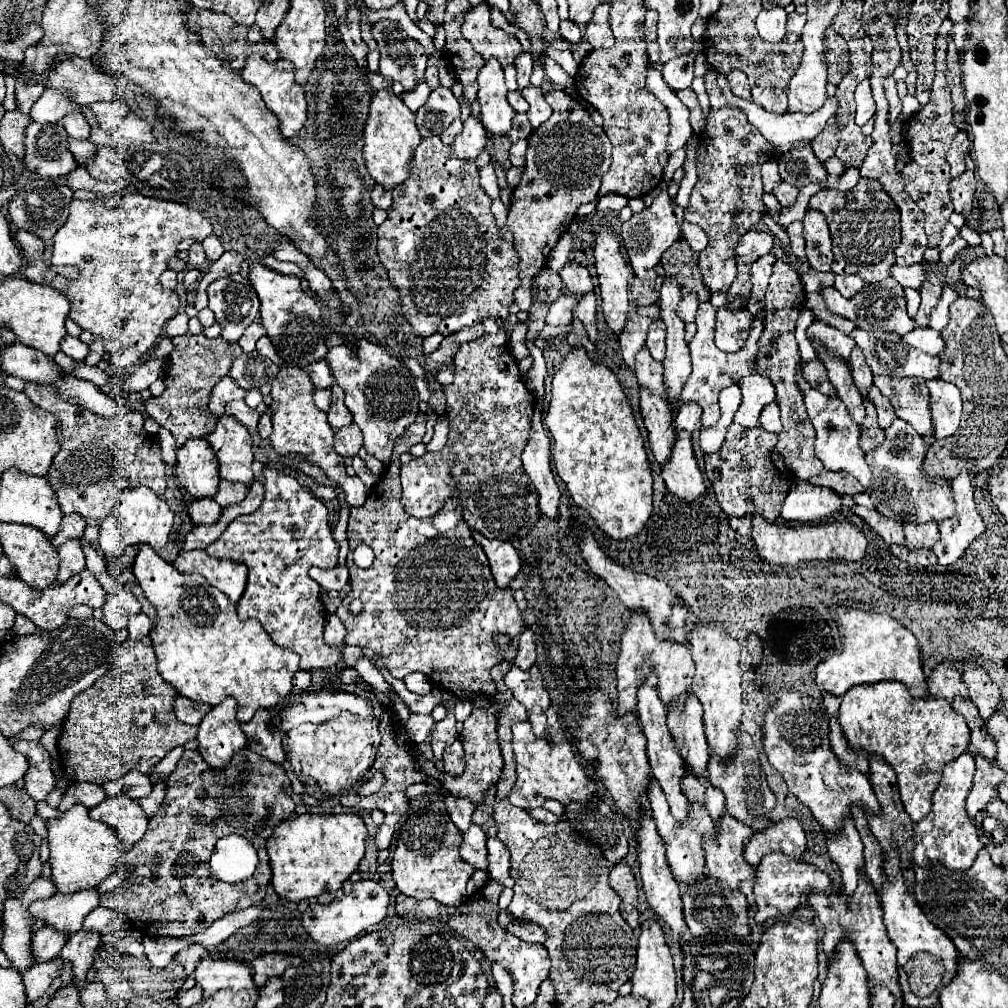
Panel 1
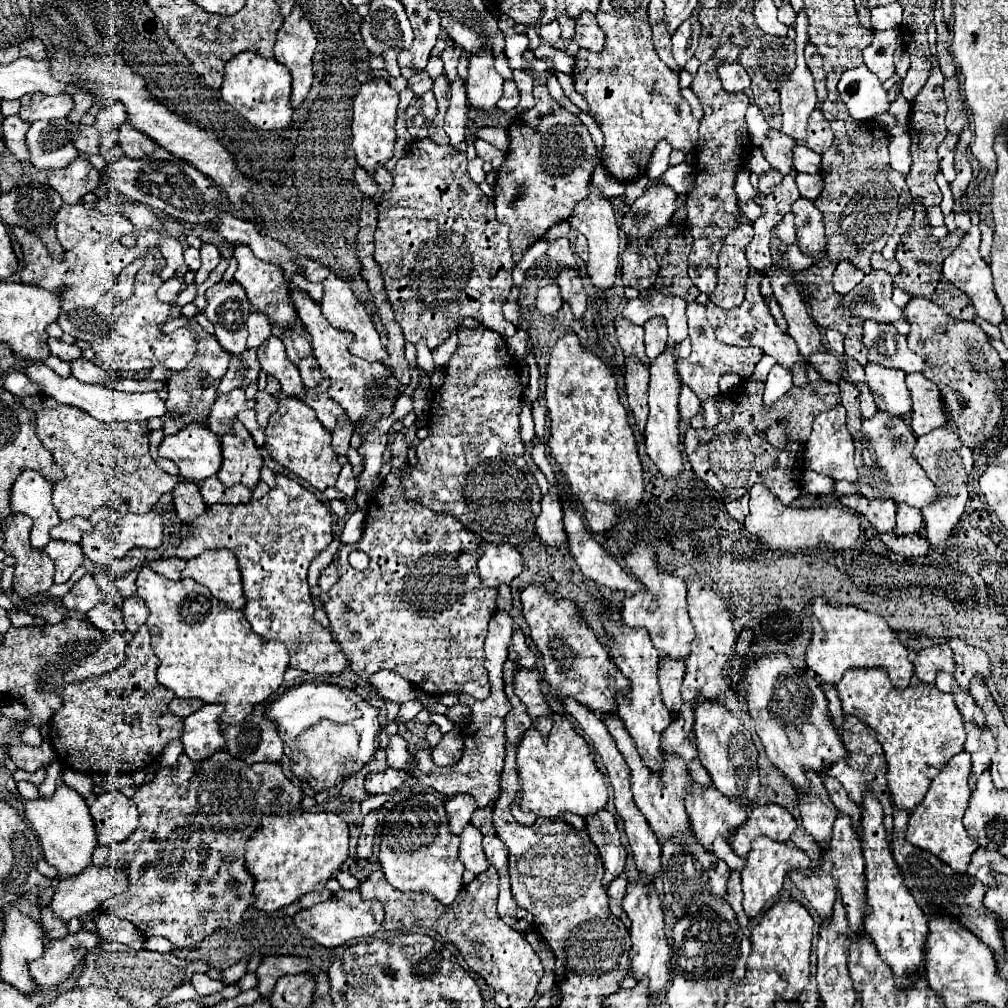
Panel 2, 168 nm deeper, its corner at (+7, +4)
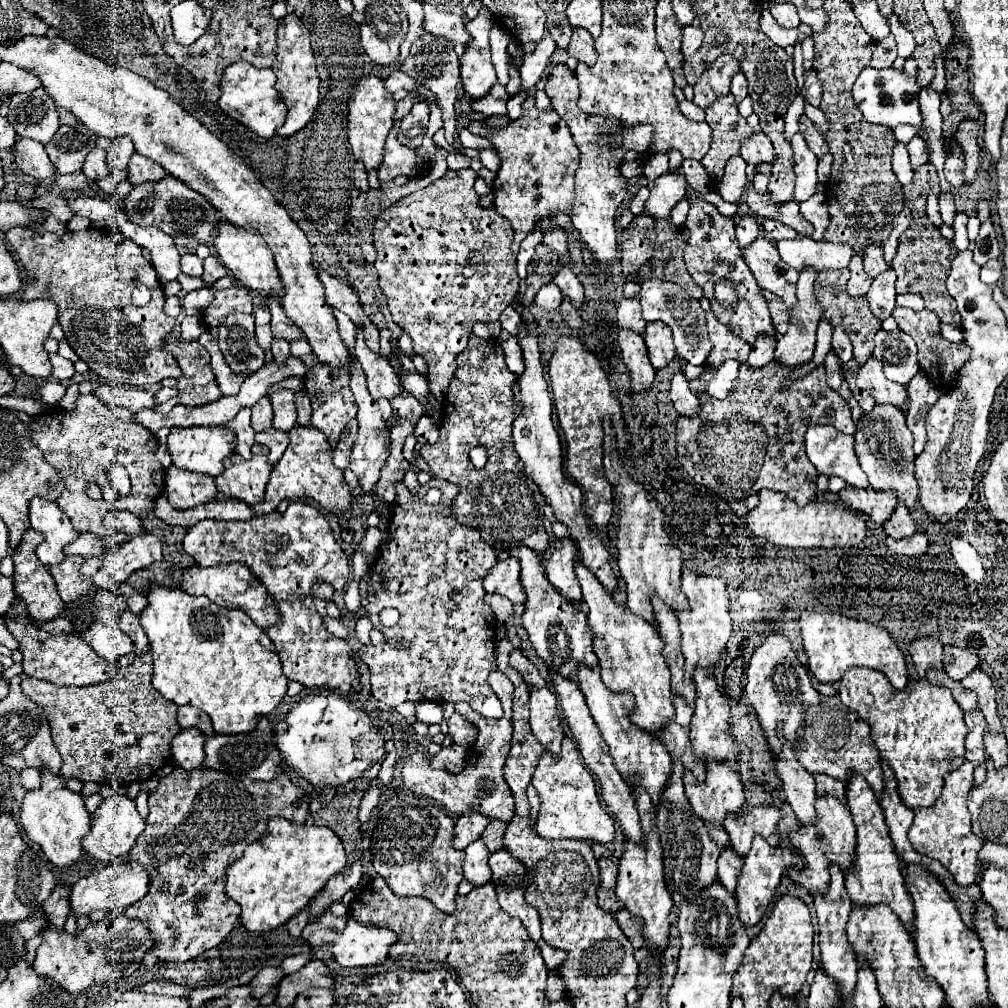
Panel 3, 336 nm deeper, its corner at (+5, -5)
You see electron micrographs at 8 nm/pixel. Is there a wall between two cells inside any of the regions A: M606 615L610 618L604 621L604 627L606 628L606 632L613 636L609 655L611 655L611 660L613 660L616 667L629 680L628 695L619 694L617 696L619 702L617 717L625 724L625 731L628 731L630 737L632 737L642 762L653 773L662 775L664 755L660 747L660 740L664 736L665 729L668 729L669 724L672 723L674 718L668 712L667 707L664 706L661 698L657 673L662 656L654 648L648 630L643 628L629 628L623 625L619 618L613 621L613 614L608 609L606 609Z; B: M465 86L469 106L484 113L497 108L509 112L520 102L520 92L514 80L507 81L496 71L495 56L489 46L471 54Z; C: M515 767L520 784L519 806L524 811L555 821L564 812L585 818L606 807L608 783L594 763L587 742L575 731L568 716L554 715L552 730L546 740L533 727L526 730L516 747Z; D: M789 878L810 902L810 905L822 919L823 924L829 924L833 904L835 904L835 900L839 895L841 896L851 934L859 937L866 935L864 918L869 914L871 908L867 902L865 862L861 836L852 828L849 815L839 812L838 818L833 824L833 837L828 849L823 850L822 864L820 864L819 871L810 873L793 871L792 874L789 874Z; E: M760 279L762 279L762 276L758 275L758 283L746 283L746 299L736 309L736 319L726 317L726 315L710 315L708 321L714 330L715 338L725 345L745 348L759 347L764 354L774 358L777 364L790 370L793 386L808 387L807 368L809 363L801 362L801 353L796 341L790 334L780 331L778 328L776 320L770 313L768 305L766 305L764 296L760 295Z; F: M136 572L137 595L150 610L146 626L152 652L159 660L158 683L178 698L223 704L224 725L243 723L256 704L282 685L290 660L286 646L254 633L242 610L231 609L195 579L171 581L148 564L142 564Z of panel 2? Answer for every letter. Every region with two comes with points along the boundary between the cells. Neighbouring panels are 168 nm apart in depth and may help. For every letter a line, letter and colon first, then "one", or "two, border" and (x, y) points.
A: one
B: two, border (505, 80), (502, 83), (502, 93), (497, 101), (497, 107)
C: one
D: one
E: one
F: one

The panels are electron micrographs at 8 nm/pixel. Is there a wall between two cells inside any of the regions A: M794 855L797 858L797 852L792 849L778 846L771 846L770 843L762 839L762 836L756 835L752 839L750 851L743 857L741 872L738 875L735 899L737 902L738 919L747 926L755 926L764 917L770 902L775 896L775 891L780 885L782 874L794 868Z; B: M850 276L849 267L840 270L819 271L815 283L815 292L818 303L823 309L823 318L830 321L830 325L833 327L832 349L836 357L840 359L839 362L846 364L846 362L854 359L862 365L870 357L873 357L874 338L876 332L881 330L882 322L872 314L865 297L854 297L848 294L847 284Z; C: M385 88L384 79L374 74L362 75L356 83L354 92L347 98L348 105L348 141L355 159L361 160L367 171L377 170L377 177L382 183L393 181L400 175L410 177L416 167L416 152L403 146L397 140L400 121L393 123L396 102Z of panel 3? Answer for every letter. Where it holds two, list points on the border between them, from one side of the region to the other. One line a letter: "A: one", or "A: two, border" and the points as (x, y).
A: one
B: two, border (833, 327), (840, 326), (846, 332), (851, 341), (853, 358)
C: two, border (393, 123), (386, 136), (382, 158), (377, 169)

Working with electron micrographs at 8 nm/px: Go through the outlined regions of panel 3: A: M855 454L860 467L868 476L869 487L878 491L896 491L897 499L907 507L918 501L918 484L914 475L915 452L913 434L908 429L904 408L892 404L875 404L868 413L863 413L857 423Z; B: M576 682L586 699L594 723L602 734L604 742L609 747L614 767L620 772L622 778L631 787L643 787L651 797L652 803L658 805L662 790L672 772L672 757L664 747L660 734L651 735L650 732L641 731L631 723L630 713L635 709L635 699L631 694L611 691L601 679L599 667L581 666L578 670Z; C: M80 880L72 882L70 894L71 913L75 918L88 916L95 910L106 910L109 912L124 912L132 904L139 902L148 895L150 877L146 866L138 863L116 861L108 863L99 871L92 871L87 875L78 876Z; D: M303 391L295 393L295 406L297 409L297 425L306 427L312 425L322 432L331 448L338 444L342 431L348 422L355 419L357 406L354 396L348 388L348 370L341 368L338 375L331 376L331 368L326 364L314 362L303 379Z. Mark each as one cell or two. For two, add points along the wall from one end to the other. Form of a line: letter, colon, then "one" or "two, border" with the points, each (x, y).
A: one
B: one
C: one
D: two, border (303, 391), (310, 402), (310, 424)

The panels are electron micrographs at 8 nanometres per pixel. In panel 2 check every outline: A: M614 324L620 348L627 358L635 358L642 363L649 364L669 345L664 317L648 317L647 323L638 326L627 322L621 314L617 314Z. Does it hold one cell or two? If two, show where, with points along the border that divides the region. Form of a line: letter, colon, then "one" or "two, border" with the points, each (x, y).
A: two, border (643, 326), (644, 352), (650, 360)

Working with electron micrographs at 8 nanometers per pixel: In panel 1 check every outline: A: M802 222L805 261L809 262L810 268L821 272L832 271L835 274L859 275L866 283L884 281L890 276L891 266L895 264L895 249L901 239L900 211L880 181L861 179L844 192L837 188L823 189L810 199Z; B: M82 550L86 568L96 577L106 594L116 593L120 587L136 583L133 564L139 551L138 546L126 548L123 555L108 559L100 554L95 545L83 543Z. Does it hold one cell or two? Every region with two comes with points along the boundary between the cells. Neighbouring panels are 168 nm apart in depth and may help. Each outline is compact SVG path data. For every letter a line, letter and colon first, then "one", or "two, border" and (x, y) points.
A: two, border (809, 208), (818, 209), (826, 220), (833, 254), (832, 270)
B: two, border (106, 559), (105, 565), (108, 573), (120, 586)

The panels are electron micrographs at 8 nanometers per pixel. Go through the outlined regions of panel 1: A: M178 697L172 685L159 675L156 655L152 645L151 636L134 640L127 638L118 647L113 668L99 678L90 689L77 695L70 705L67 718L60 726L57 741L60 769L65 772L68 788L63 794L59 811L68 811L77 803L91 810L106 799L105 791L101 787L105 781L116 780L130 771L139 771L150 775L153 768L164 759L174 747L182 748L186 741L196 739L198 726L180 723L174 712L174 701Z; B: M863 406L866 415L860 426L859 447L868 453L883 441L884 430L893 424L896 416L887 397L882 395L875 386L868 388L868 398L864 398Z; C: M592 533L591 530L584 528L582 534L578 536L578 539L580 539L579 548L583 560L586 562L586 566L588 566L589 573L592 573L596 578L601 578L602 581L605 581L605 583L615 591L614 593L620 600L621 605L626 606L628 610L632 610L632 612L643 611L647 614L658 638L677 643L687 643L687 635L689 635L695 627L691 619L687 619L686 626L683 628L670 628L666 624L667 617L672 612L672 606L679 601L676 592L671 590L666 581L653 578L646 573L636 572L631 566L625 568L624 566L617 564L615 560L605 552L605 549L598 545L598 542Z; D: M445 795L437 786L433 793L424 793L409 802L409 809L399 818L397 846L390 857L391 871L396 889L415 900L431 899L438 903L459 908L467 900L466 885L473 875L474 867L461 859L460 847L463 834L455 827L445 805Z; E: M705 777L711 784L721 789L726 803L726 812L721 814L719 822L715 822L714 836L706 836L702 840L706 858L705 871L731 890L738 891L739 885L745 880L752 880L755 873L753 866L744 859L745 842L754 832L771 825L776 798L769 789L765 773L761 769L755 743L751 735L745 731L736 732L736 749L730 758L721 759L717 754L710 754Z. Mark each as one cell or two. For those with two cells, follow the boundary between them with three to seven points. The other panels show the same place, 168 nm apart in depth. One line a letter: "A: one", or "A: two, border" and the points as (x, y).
A: two, border (68, 784), (70, 782), (88, 781), (101, 785)
B: two, border (869, 397), (874, 406), (877, 423), (884, 429)
C: one
D: one
E: two, border (726, 812), (742, 821), (753, 832)

